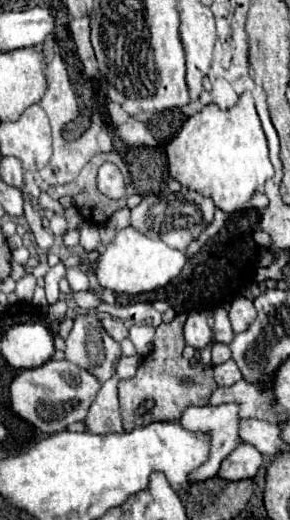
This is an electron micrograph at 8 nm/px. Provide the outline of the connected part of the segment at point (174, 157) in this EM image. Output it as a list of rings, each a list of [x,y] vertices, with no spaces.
[[[242,93],[238,103],[228,111],[210,103],[200,113],[192,115],[168,143],[166,157],[172,179],[180,181],[186,189],[210,197],[214,205],[226,213],[242,211],[254,191],[274,175],[252,93]]]

